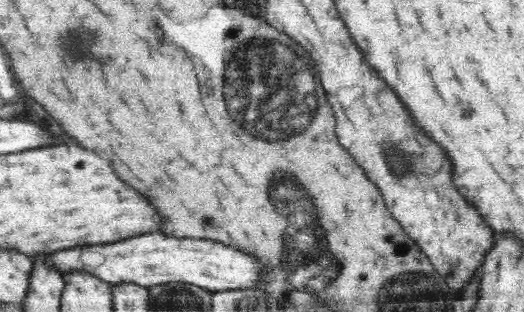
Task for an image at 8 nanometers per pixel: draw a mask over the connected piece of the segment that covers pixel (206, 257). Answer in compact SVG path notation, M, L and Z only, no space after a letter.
M139 234L123 241L60 250L52 253L51 260L62 276L68 271L86 270L109 285L134 282L148 289L166 282L188 282L216 292L250 288L260 280L260 262L248 254L212 240L172 238L164 234Z

